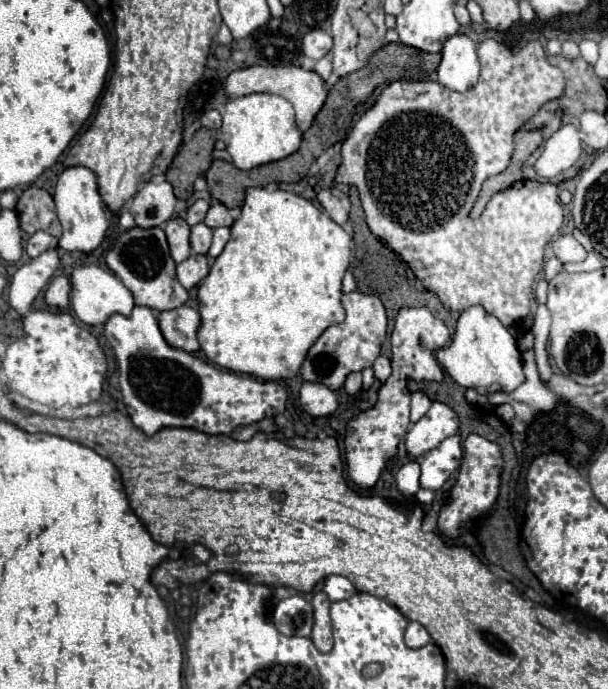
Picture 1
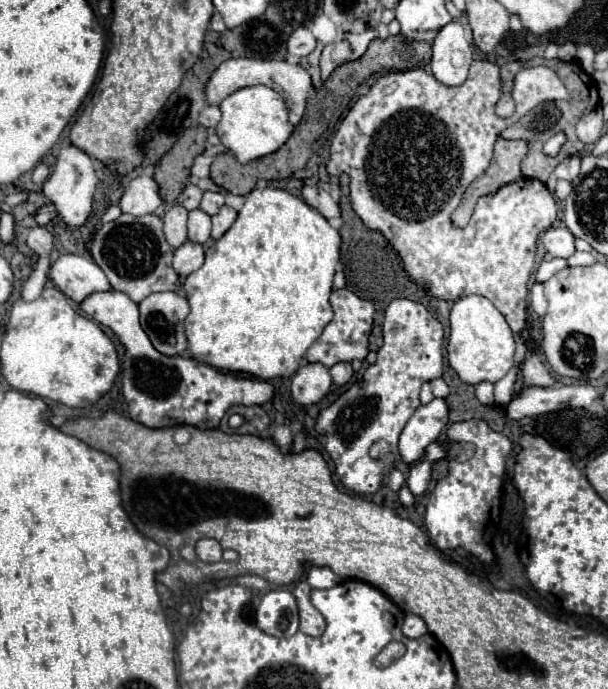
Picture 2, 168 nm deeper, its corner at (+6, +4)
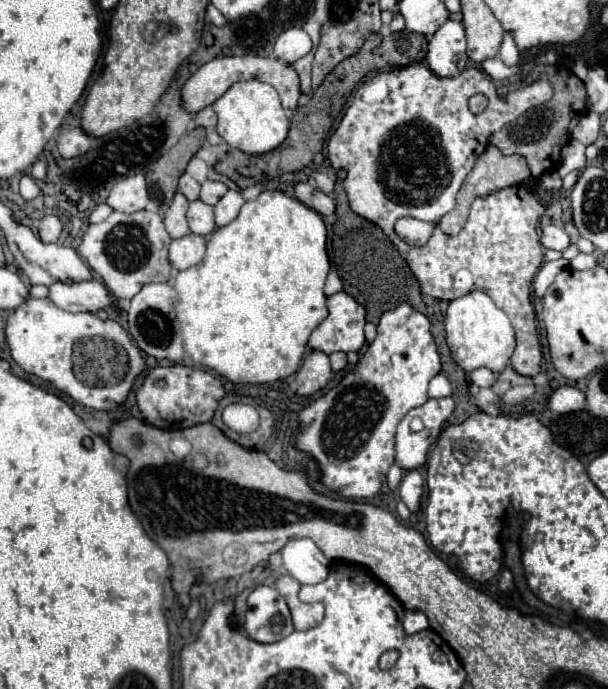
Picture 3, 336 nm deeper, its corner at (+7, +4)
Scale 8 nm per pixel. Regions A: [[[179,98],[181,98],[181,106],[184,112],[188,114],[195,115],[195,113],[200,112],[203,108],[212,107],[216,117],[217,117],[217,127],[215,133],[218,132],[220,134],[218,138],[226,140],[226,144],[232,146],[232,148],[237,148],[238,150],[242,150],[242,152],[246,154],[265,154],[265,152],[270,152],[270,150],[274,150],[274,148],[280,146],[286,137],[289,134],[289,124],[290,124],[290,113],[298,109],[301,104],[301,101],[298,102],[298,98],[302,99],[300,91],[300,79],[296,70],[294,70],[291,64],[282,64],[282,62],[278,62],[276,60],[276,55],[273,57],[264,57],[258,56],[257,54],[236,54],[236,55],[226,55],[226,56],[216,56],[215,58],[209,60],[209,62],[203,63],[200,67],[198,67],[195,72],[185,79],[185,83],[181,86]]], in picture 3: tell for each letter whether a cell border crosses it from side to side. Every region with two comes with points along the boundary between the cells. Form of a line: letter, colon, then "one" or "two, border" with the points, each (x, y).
A: two, border (211, 106), (235, 81), (255, 78), (269, 83), (277, 92), (281, 105), (290, 112)

